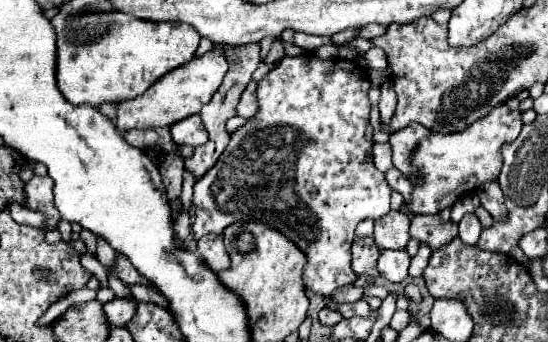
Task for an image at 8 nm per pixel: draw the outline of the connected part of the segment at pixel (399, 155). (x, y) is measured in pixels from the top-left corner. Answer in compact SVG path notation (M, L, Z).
M419 124L407 126L405 130L391 134L389 144L391 144L391 150L393 150L393 166L399 168L405 176L413 172L411 166L409 166L409 154L415 148L415 144L425 136L429 136L429 130L425 126L419 126Z

